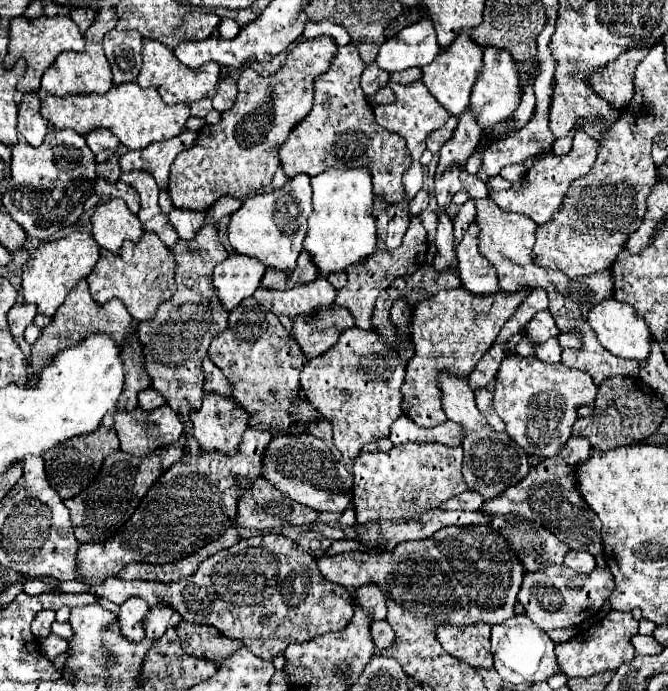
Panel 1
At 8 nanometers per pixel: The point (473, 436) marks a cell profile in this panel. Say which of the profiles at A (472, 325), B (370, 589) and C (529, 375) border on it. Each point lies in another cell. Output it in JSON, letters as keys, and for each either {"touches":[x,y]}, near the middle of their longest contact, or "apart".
{"A":{"touches":[439,388]},"B":"apart","C":{"touches":[518,444]}}

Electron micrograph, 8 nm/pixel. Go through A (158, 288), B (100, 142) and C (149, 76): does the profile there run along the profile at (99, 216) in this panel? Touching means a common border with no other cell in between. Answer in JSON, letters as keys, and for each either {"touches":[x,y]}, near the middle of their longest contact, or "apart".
{"A":{"touches":[122,244]},"B":"apart","C":"apart"}

